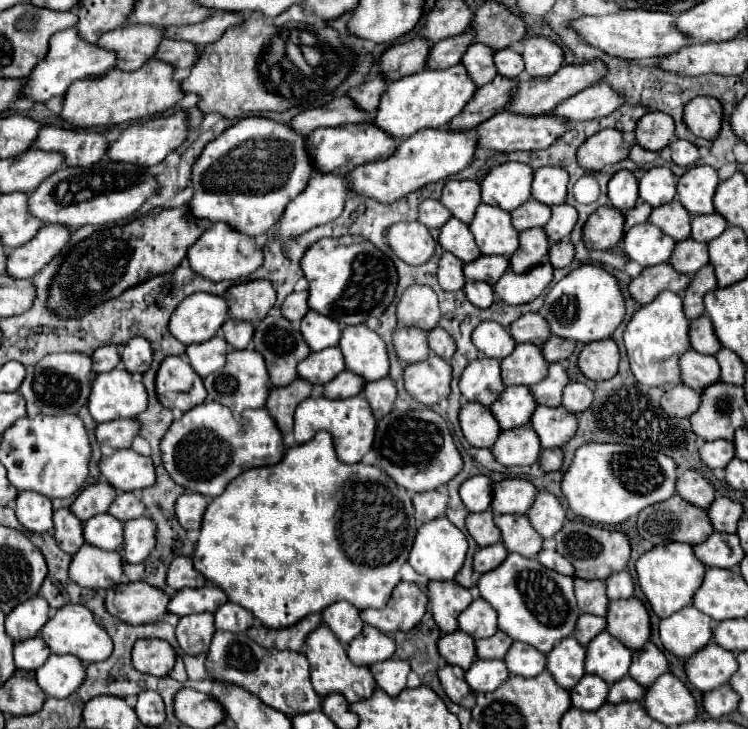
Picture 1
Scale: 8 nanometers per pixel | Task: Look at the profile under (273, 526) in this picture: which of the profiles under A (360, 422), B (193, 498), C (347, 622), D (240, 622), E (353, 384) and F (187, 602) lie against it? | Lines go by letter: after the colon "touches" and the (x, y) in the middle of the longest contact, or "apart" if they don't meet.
A: touches (333, 446)
B: touches (204, 513)
C: touches (339, 601)
D: touches (245, 608)
E: apart
F: touches (219, 587)

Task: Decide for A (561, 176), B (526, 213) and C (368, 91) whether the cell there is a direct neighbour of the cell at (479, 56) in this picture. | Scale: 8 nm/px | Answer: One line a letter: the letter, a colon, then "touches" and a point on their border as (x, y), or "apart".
A: apart
B: apart
C: apart

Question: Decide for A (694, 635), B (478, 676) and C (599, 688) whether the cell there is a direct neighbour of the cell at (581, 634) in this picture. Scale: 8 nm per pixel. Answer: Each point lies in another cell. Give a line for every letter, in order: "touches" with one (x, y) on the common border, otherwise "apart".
A: apart
B: apart
C: apart

